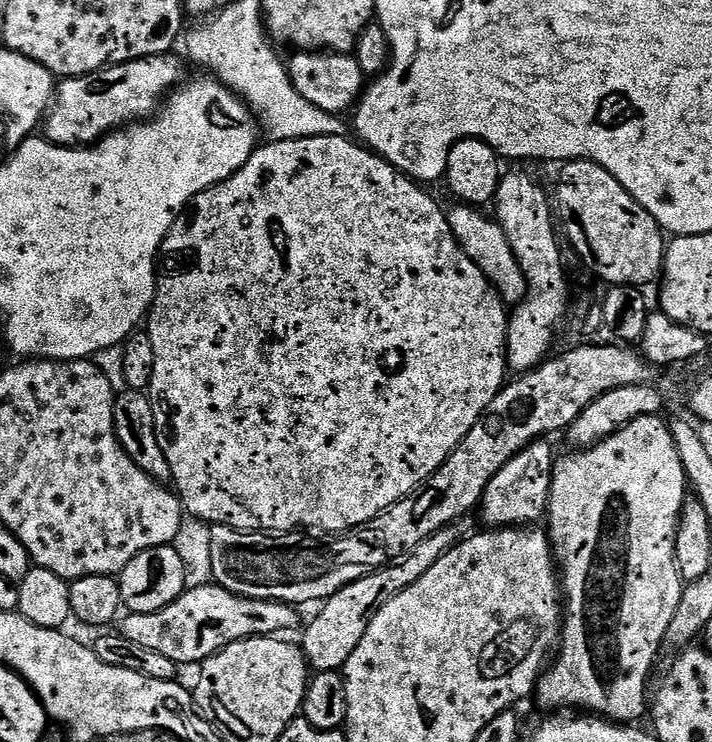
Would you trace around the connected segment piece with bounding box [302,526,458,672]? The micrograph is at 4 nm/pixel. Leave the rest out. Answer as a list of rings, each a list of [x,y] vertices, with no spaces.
[[[449,526],[438,530],[426,542],[419,544],[413,552],[408,553],[403,560],[396,561],[395,564],[389,564],[386,568],[378,568],[369,571],[367,576],[359,576],[356,580],[350,581],[342,590],[338,590],[330,599],[323,601],[320,613],[313,618],[303,629],[304,640],[302,647],[304,655],[308,657],[308,663],[316,672],[334,672],[343,669],[344,664],[358,650],[358,644],[366,634],[374,614],[386,602],[410,586],[418,582],[420,578],[440,558],[445,556],[450,549],[458,542],[457,529]]]

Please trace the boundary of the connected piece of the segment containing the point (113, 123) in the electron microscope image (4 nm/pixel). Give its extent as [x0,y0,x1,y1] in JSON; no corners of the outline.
[46,54,185,148]

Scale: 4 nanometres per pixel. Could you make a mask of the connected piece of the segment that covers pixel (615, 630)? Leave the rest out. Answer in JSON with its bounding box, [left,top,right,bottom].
[534,416,690,722]

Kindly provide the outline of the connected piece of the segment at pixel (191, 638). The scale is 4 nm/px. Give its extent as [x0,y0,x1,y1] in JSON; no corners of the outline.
[122,582,300,666]

